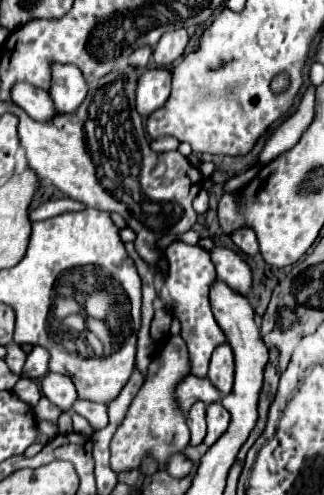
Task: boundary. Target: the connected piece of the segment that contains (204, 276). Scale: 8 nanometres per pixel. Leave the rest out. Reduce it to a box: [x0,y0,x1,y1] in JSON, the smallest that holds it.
[160,242,226,376]

